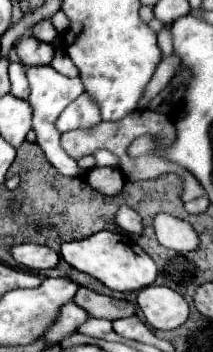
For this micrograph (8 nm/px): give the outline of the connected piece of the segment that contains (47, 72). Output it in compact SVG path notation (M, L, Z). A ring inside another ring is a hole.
M48 65L48 67L26 67L26 73L28 73L30 89L32 89L28 101L30 101L32 109L34 109L32 129L34 129L36 135L38 135L38 141L36 141L36 143L42 147L46 159L58 169L60 175L66 175L66 177L82 177L86 171L80 169L78 163L76 163L74 159L70 159L70 157L66 155L66 151L60 147L60 131L58 131L56 125L54 125L56 119L60 117L60 113L62 113L80 93L84 93L84 85L80 83L80 77L74 77L74 79L64 77L64 75L60 75L54 67L50 67L50 65Z

